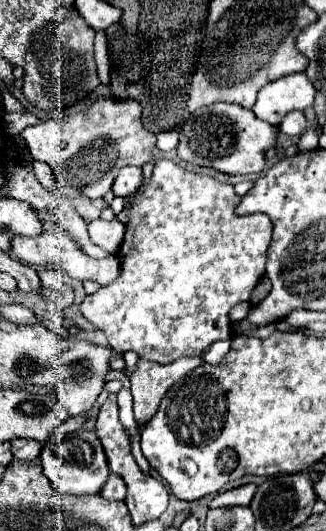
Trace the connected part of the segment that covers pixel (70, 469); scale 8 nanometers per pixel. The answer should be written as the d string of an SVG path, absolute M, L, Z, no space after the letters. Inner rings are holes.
M79 430L63 436L51 436L43 446L39 458L43 474L61 494L99 494L103 482L109 476L109 464L95 432Z

